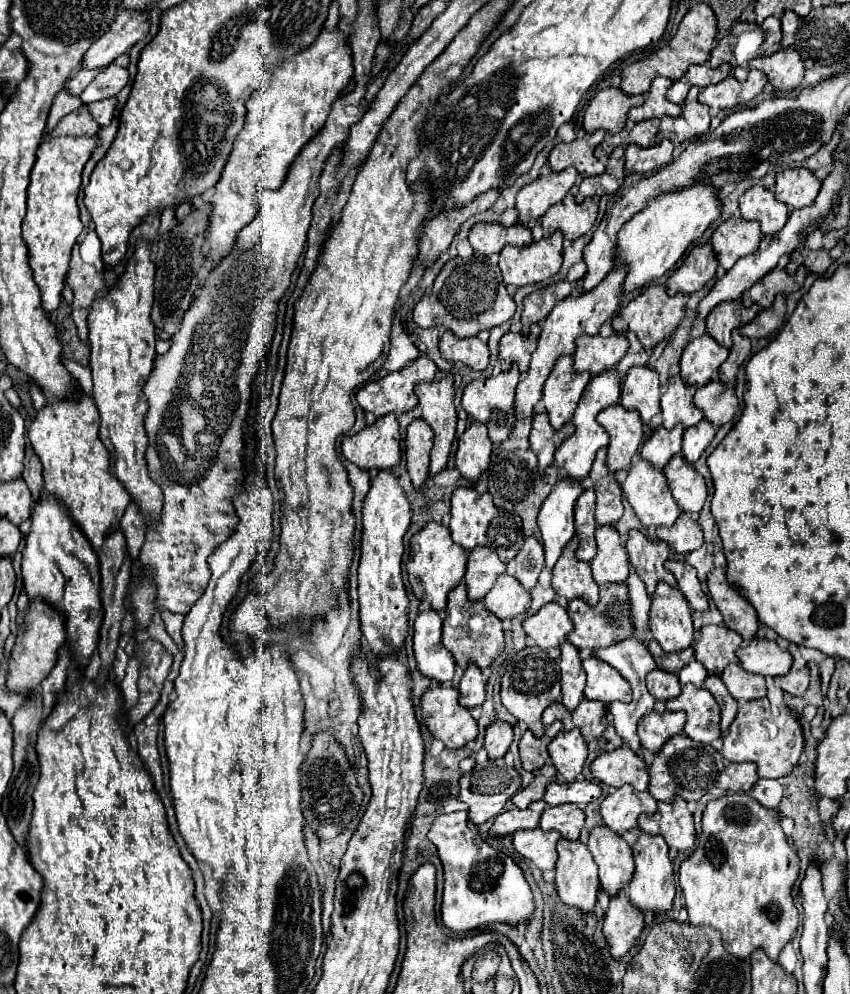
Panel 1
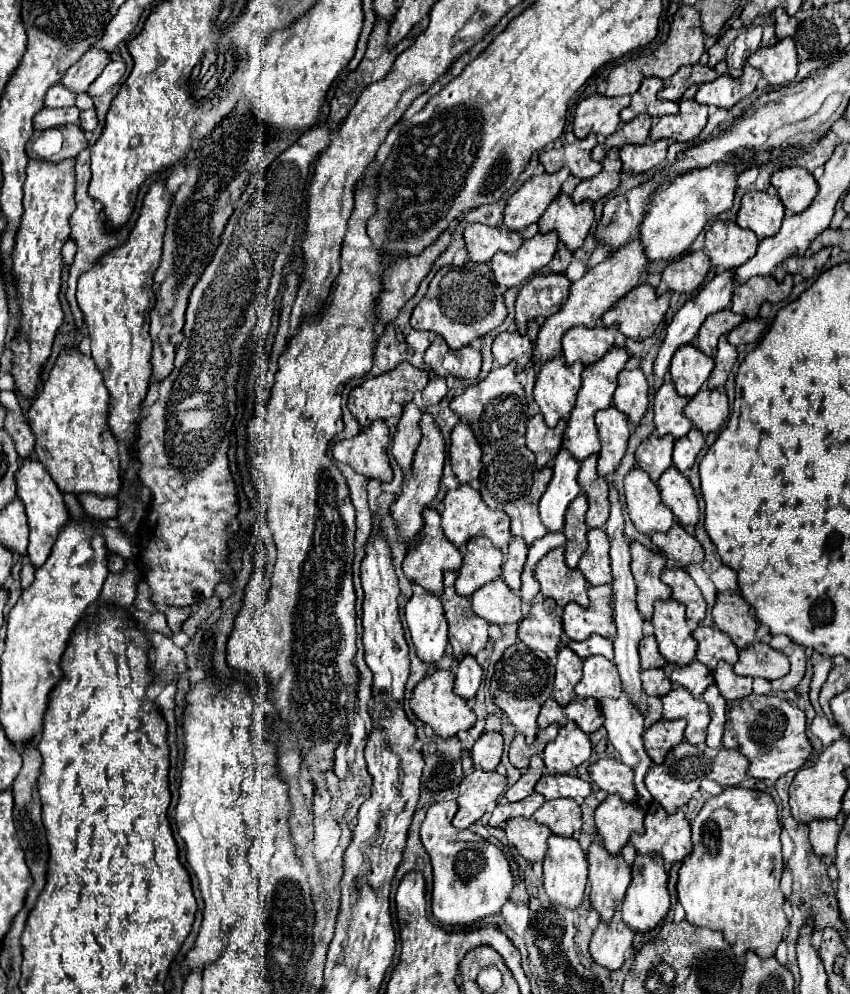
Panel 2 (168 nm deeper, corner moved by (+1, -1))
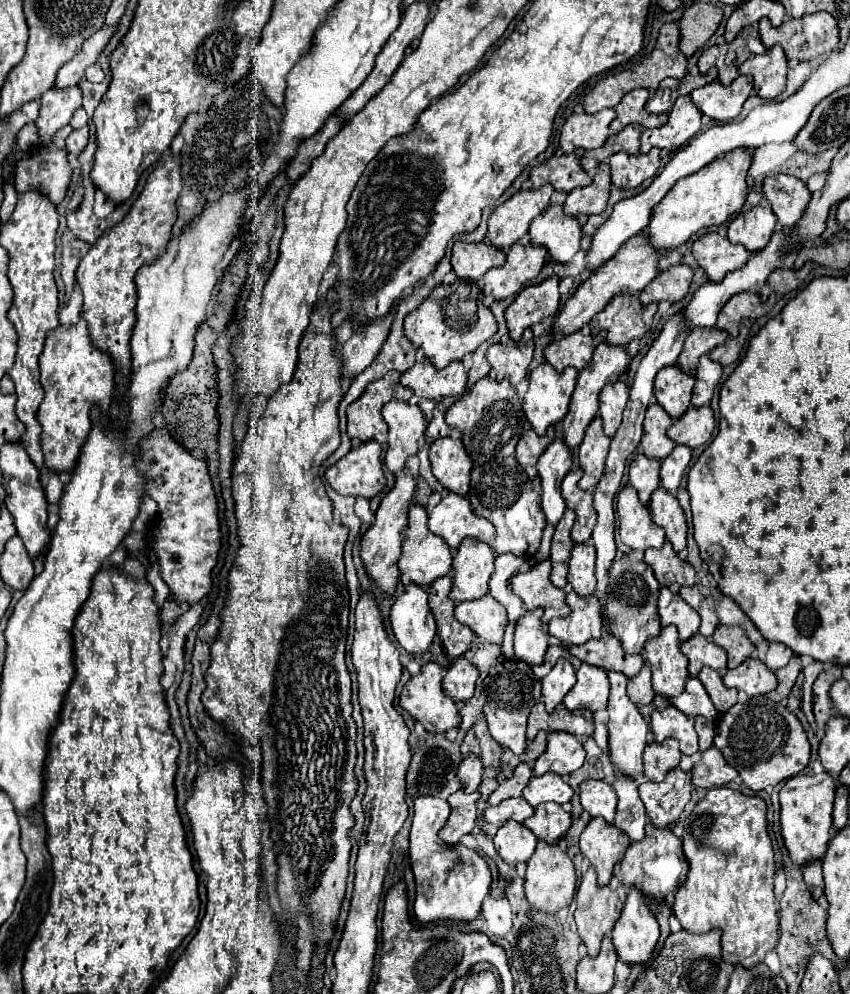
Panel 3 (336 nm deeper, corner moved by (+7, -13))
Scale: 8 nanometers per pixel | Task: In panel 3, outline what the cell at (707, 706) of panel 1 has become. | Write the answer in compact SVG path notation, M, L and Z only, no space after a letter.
M666 706L664 710L652 712L652 732L656 742L664 742L666 738L676 738L680 742L682 754L696 754L698 752L698 736L694 730L694 720L682 714L674 706Z

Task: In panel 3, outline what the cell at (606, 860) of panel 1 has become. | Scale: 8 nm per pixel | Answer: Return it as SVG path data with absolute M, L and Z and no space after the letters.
M590 868L578 886L576 904L574 920L578 924L580 940L588 948L588 954L596 956L602 938L612 930L622 912L622 902L608 886L598 888L596 874Z

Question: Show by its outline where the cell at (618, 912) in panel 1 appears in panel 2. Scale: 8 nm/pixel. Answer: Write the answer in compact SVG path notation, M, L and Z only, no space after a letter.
M618 910L610 922L602 920L594 930L594 936L590 942L592 958L608 970L618 970L624 964L624 958L632 946L634 934L636 932L624 924Z

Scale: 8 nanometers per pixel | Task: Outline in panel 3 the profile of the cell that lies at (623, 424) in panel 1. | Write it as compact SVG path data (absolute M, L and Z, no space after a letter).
M596 416L578 446L578 462L580 468L584 470L584 476L580 478L578 486L586 492L594 492L594 486L598 484L598 478L604 474L604 460L606 460L606 450L610 446L610 438L602 434L602 420Z

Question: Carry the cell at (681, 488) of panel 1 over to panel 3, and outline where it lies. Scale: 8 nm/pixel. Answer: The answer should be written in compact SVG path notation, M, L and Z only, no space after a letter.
M658 488L654 490L650 498L648 510L652 520L664 528L666 540L672 542L674 552L684 550L686 548L686 518L678 500L672 494L666 494L666 490Z

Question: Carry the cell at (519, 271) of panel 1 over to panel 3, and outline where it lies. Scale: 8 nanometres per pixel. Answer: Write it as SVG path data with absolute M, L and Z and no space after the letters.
M514 244L506 254L506 264L492 268L482 278L482 290L494 300L504 300L518 294L532 278L536 278L546 264L546 248Z

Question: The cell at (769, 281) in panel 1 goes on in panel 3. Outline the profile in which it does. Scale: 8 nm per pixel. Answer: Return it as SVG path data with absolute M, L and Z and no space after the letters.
M740 292L734 298L730 298L730 302L724 304L724 308L718 314L716 328L728 332L730 338L736 338L738 336L738 324L742 318L756 320L764 314L766 314L766 310L764 310L756 292Z

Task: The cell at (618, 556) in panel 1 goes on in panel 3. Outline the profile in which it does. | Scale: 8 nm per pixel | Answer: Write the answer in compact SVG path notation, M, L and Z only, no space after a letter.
M576 544L568 562L568 584L578 596L590 596L596 590L594 546Z

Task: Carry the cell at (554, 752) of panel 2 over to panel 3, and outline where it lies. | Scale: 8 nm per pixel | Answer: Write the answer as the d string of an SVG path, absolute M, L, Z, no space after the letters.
M550 732L546 752L534 762L534 774L542 776L546 772L556 772L560 776L572 774L584 764L586 750L574 734Z

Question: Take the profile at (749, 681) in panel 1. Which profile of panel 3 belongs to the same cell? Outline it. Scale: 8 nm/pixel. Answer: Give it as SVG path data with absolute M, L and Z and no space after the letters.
M704 666L700 670L700 674L698 674L698 680L704 684L704 688L706 688L706 692L708 692L714 708L720 714L724 714L730 706L734 706L738 702L738 690L726 688L724 682L722 682L722 678L720 678L720 674L716 670Z

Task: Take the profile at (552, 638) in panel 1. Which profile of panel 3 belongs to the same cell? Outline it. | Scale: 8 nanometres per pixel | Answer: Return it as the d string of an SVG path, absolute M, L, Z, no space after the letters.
M536 608L532 612L526 612L518 622L514 630L514 654L528 664L542 664L544 654L548 650L548 640L542 630L542 608Z

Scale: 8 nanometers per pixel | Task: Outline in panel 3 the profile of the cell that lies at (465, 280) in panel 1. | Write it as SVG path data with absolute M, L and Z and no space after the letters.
M466 280L456 282L454 292L452 292L452 284L436 286L430 298L426 298L426 302L422 302L404 320L406 338L410 338L414 346L422 348L426 358L438 370L442 370L446 364L454 360L462 360L464 354L474 352L482 342L486 342L496 334L496 328L498 326L492 312L482 304L478 284Z

